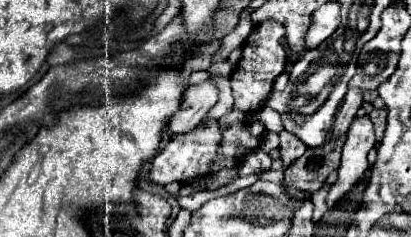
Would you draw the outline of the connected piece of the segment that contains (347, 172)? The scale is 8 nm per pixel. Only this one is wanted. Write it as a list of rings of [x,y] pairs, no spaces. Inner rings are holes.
[[[367,115],[357,117],[347,131],[347,141],[345,141],[345,147],[343,147],[343,157],[341,157],[341,167],[337,169],[339,177],[329,187],[327,207],[333,207],[335,203],[339,203],[365,177],[365,171],[369,169],[367,153],[373,147],[375,147],[375,135],[373,135],[371,119]]]

